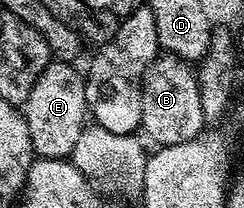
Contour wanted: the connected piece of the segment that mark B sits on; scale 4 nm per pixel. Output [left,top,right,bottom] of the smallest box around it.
[140,55,205,148]

